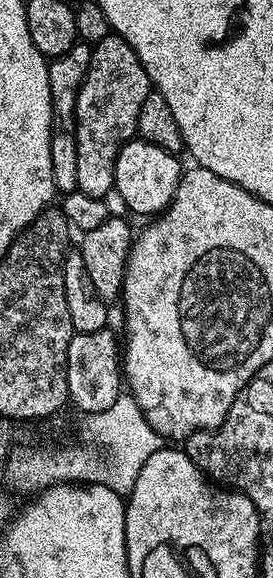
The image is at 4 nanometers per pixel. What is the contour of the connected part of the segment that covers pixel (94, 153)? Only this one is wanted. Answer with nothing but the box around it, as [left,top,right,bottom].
[72,33,152,199]

